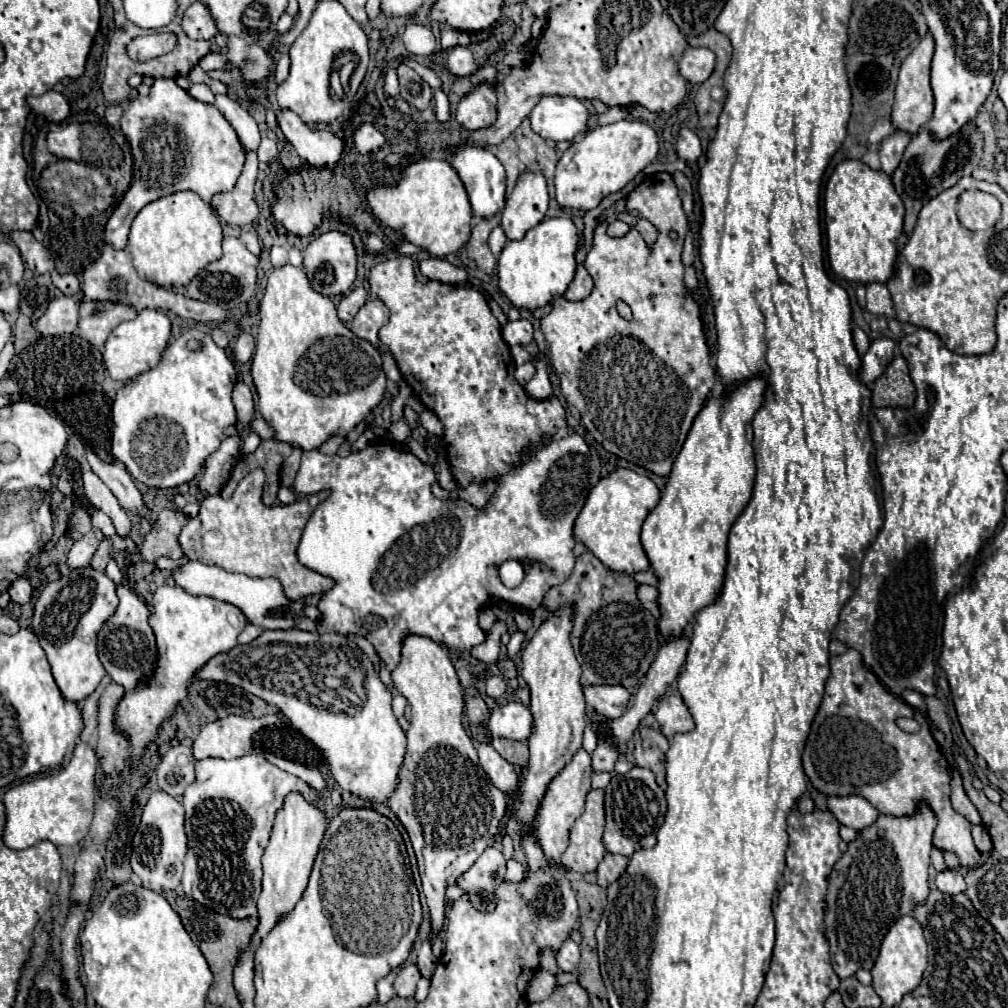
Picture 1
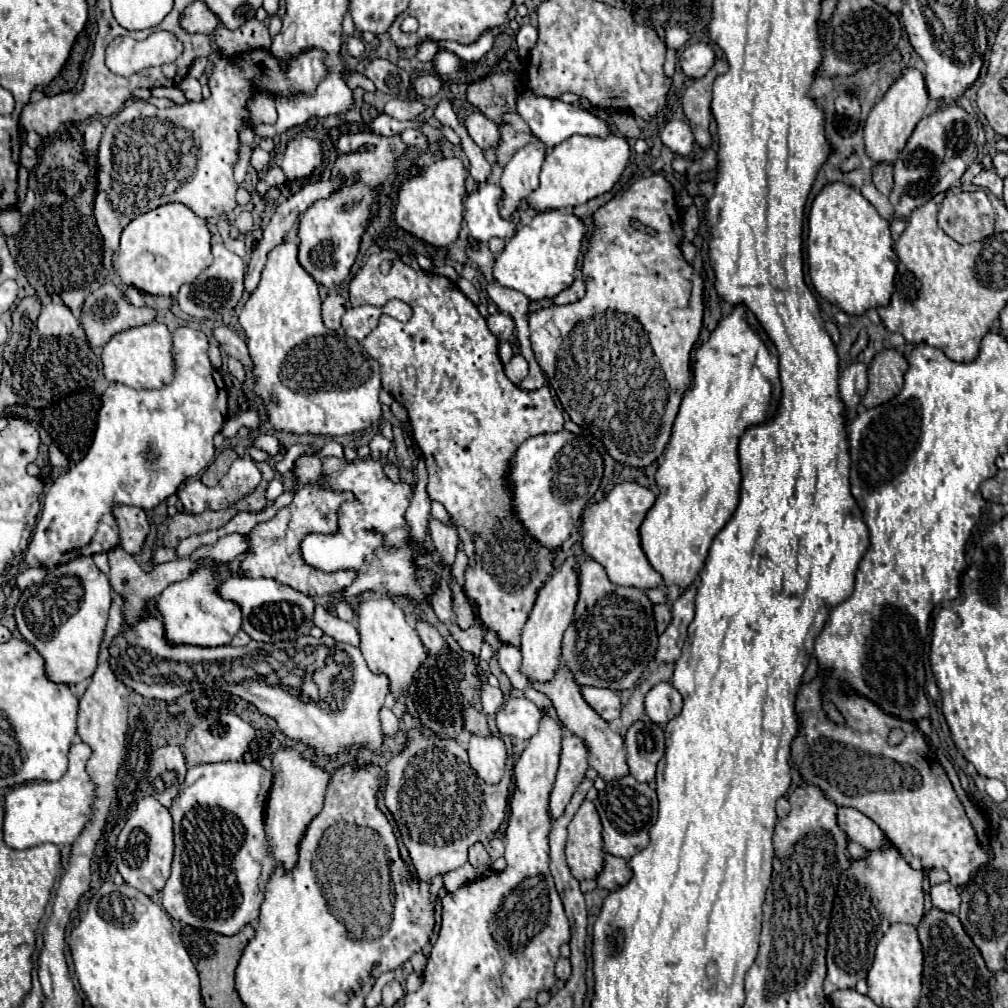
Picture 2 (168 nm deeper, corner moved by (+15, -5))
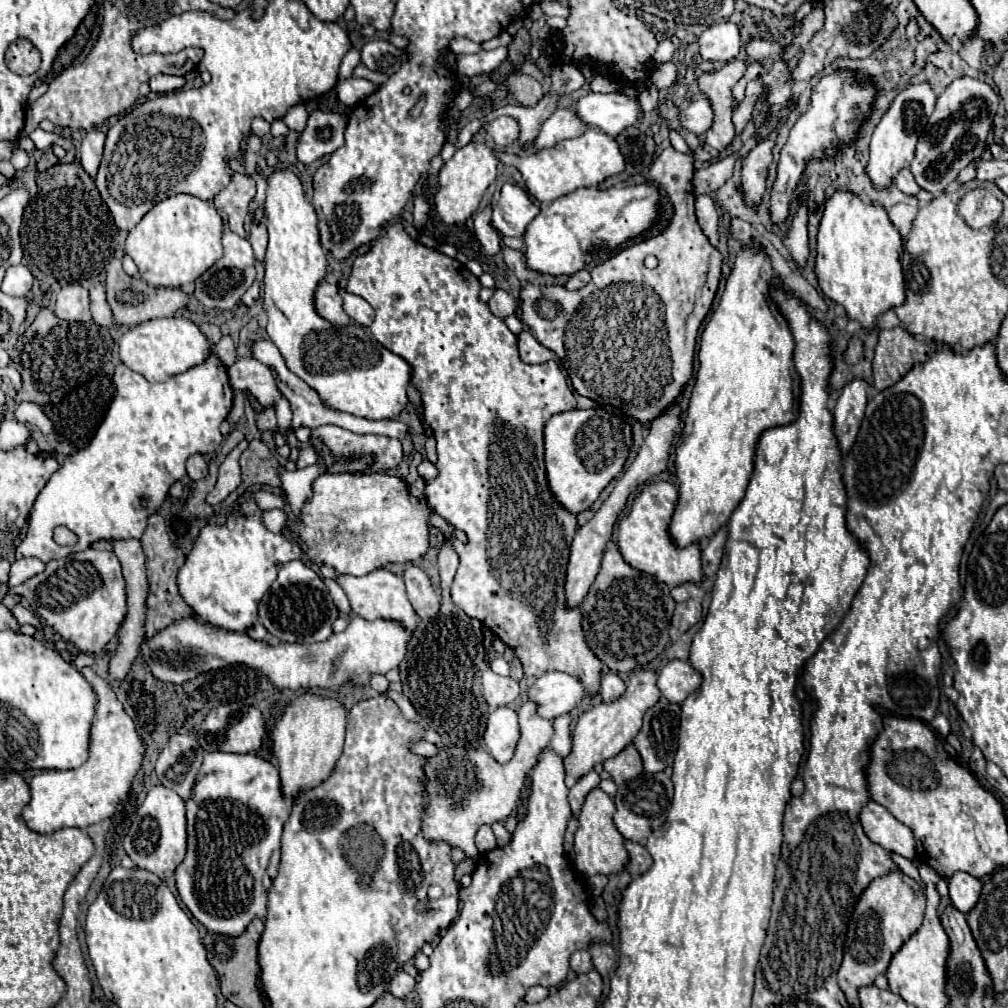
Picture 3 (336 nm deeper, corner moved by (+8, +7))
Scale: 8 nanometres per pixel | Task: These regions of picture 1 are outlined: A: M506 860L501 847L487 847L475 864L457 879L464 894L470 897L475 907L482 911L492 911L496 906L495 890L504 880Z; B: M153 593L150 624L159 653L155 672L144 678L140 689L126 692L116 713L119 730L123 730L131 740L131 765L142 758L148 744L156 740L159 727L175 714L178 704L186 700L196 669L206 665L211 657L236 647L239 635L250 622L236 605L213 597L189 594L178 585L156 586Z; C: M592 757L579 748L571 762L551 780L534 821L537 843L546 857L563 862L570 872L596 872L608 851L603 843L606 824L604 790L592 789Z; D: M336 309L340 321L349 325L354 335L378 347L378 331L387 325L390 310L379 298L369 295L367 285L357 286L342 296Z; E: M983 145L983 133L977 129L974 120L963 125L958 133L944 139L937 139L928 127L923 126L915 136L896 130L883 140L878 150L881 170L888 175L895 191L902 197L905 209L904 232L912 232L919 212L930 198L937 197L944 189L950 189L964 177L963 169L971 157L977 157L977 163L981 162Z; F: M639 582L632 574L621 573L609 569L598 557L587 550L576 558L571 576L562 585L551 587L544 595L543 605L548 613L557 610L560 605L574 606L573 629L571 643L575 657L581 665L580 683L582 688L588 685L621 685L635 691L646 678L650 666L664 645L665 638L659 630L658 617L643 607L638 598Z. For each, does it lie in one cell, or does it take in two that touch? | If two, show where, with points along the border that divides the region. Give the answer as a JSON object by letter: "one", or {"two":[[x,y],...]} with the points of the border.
{"A":"one","B":"one","C":{"two":[[592,789],[586,794],[582,812],[572,824],[568,844],[560,857],[560,861]]},"D":{"two":[[370,296],[355,313],[349,324]]},"E":{"two":[[912,136],[906,144],[891,177]]},"F":"one"}

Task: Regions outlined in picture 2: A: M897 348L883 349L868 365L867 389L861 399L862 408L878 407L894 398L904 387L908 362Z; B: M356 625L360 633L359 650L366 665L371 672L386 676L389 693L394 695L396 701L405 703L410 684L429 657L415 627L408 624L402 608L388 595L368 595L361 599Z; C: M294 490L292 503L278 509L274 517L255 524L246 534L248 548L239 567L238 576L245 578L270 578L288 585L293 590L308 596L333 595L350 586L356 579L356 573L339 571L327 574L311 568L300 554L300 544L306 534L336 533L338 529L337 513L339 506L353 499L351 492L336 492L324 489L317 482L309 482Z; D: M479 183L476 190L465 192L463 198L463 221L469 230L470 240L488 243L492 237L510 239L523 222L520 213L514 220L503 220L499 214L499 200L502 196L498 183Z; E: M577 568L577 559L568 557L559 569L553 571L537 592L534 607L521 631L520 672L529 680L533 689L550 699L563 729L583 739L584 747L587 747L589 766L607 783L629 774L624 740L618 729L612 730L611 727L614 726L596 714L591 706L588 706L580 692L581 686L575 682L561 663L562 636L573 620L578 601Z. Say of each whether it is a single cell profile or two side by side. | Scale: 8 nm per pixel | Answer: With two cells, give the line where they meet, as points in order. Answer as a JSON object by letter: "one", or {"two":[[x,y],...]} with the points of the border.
{"A":"one","B":"one","C":"one","D":"one","E":{"two":[[561,665],[556,670],[552,679],[545,682],[534,681],[531,683]]}}

